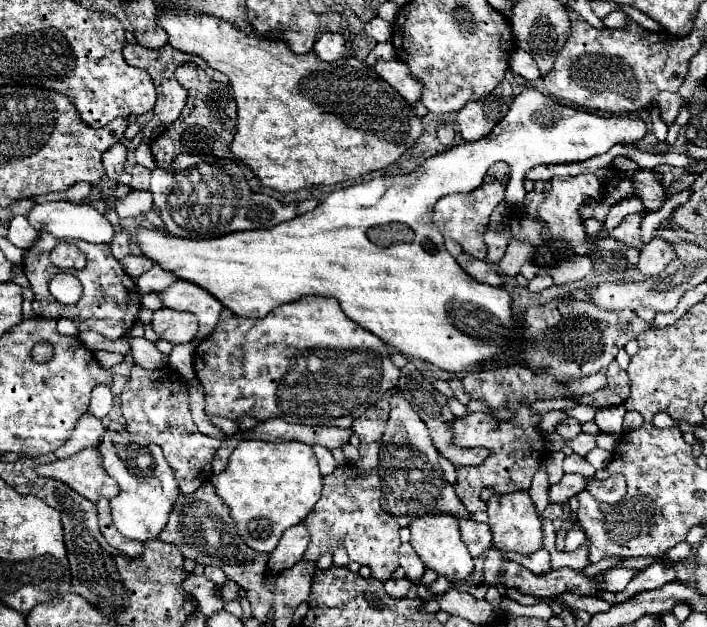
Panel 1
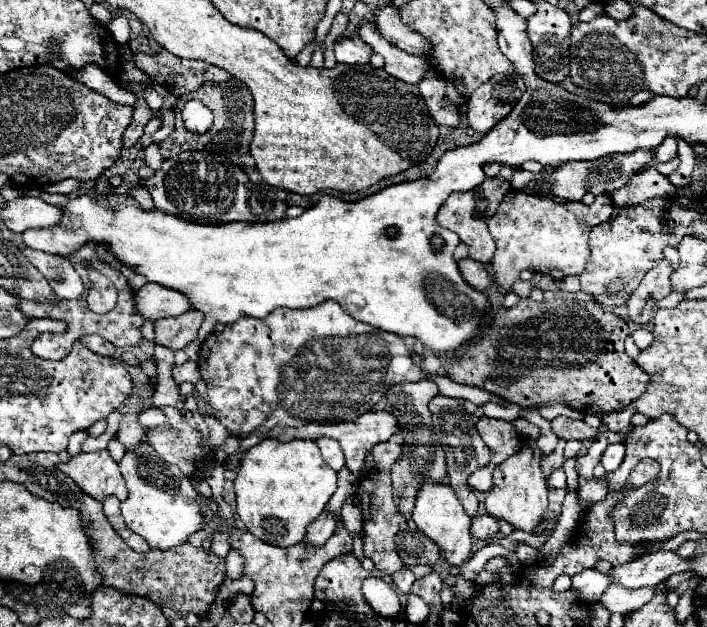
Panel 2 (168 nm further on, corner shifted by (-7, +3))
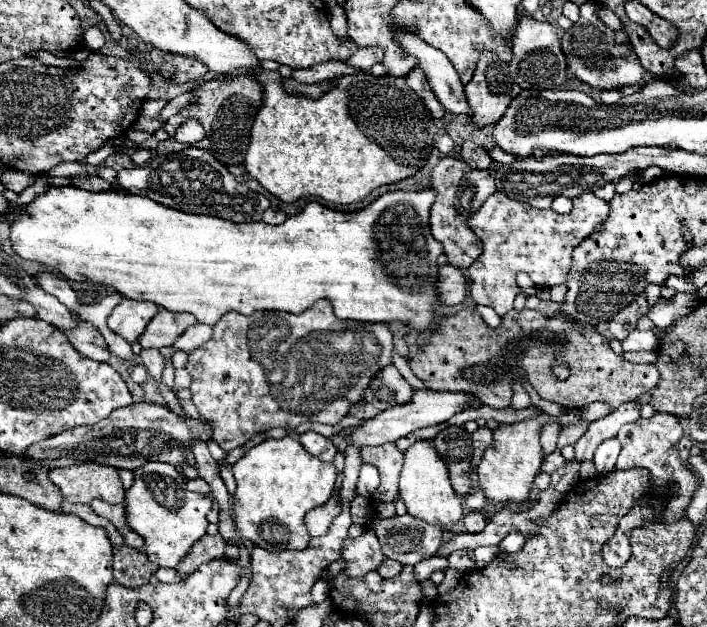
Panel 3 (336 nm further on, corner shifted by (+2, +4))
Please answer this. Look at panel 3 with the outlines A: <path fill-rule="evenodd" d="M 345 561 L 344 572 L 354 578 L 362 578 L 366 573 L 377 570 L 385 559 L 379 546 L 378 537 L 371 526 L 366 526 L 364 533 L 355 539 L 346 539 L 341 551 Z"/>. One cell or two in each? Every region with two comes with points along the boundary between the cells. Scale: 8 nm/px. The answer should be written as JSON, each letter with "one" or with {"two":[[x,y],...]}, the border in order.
{"A":"one"}

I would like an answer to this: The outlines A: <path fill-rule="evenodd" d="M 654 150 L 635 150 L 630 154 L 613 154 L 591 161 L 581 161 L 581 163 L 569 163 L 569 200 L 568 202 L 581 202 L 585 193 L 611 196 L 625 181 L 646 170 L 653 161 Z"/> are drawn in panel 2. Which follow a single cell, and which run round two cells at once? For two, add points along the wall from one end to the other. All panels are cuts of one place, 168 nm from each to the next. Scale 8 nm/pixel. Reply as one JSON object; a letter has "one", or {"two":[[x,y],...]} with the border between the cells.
{"A":"one"}

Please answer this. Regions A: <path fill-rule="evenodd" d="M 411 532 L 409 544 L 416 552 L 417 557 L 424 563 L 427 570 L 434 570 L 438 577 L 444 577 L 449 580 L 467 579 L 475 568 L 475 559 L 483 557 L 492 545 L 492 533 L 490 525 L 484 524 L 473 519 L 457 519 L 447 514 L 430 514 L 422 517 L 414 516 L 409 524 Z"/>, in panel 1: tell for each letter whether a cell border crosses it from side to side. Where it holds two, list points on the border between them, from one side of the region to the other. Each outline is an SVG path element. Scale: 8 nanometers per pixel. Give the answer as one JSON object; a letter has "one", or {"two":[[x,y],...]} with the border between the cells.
{"A":{"two":[[459,519],[458,530],[461,540],[466,546],[468,553],[474,559]]}}

